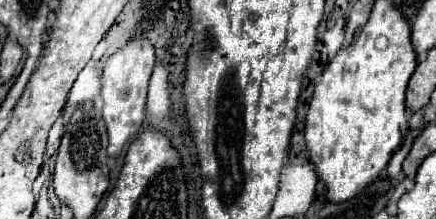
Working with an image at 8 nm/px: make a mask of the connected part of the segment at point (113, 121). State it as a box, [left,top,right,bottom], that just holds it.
[103,40,155,156]

